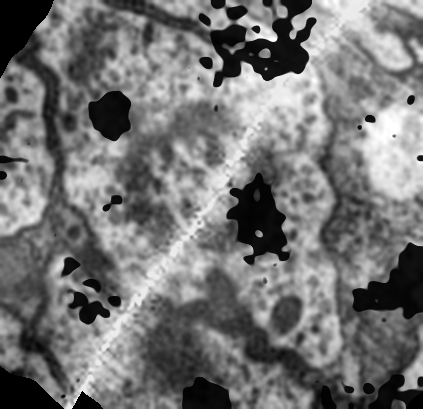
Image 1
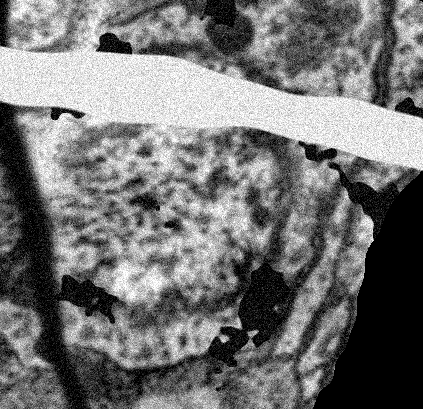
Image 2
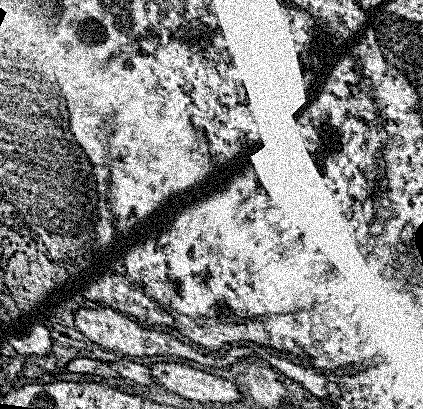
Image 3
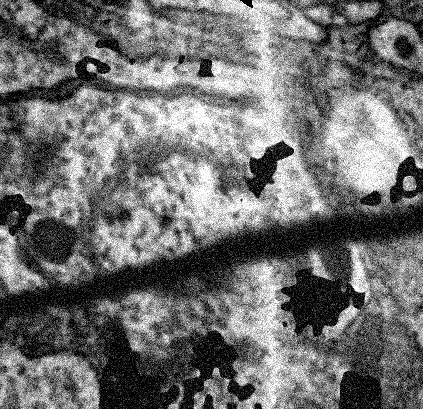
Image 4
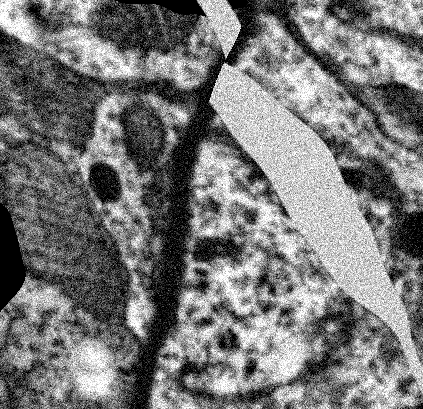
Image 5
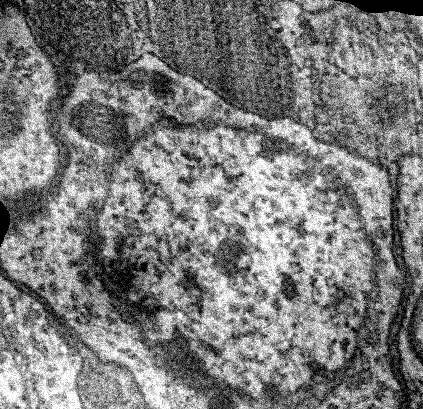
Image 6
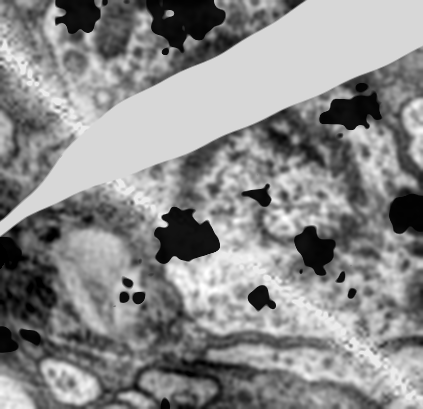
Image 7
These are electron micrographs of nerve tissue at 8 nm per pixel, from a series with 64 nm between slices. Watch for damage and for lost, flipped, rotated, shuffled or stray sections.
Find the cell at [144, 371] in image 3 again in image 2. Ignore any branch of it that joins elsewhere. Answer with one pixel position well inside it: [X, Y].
[311, 383]

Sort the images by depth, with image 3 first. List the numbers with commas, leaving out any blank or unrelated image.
3, 6, 5, 2, 4, 7, 1

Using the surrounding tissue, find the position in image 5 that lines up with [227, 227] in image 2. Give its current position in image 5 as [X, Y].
[228, 336]

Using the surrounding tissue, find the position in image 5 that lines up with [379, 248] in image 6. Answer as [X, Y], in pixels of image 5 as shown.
[190, 406]

